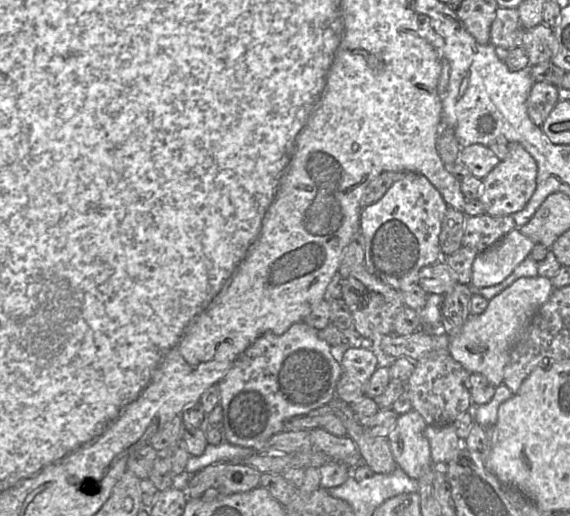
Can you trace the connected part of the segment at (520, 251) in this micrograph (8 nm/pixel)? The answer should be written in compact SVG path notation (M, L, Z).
M519 228L511 230L497 243L480 253L472 265L471 285L475 288L490 287L505 280L524 259L529 257L535 243L523 235Z

